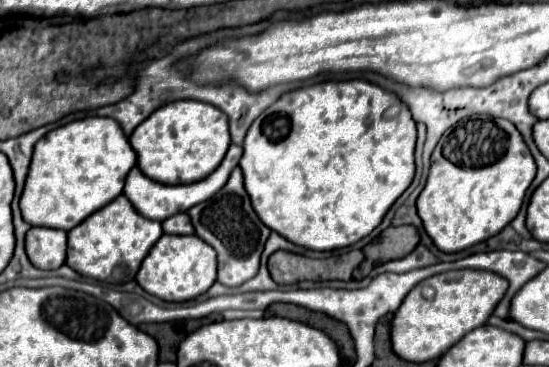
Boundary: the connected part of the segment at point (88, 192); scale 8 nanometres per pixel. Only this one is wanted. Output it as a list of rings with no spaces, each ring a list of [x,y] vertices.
[[[85,117],[53,129],[35,145],[31,169],[19,201],[23,219],[29,225],[69,231],[123,193],[125,177],[135,163],[137,155],[115,119]]]

